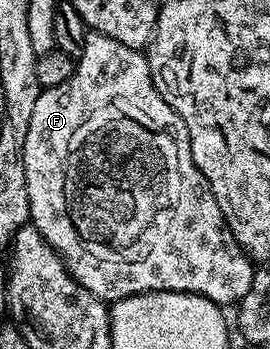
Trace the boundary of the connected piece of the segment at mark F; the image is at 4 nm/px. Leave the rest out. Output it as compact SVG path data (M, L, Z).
M89 33L84 39L84 51L78 55L76 62L76 70L70 76L70 80L66 80L57 86L45 86L41 89L38 100L35 101L34 112L31 113L30 128L27 129L26 146L25 146L25 172L26 172L26 192L29 193L29 219L31 225L36 227L40 235L56 249L60 258L66 265L68 270L74 276L78 284L82 284L82 288L86 288L95 298L104 299L105 303L111 304L117 302L119 298L126 296L134 296L135 294L145 294L151 290L173 290L174 292L190 292L191 294L201 294L206 296L212 302L221 304L239 303L241 298L246 296L246 292L250 292L250 284L252 283L252 275L254 273L254 263L248 257L248 253L240 247L238 240L234 240L234 236L230 232L230 228L226 224L226 220L222 216L222 208L218 208L218 200L214 200L214 192L210 188L208 181L202 176L202 172L198 172L198 168L192 159L190 152L190 136L186 124L182 120L182 116L178 116L178 112L174 112L174 108L170 108L170 104L166 104L166 100L162 100L162 96L158 92L158 88L154 88L154 80L150 76L150 68L148 67L148 59L141 51L130 48L126 44L122 44L118 40L114 40L105 34Z

